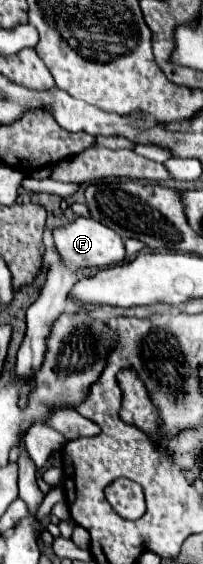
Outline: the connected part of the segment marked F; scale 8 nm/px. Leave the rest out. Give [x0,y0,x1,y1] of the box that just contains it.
[16,217,126,381]

